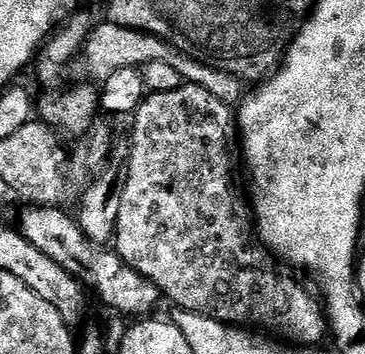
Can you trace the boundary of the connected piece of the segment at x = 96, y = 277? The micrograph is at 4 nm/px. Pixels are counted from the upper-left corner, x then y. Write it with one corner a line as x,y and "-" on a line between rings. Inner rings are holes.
26,205
21,209
23,210
22,216
19,217
18,223
16,222
17,230
22,232
25,239
32,241
32,245
36,245
36,249
40,249
40,253
52,257
52,261
56,261
56,265
60,265
60,269
64,269
73,279
78,280
83,288
89,289
91,292
94,290
104,306
111,307
112,310
119,311
122,315
149,316
146,314
157,305
158,299
160,300
158,287
152,285
144,277
140,277
140,273
136,273
136,269
132,269
132,265
125,263
118,256
117,251
107,249
86,238
82,232
82,226
71,212
69,215
68,212
62,211
61,206

